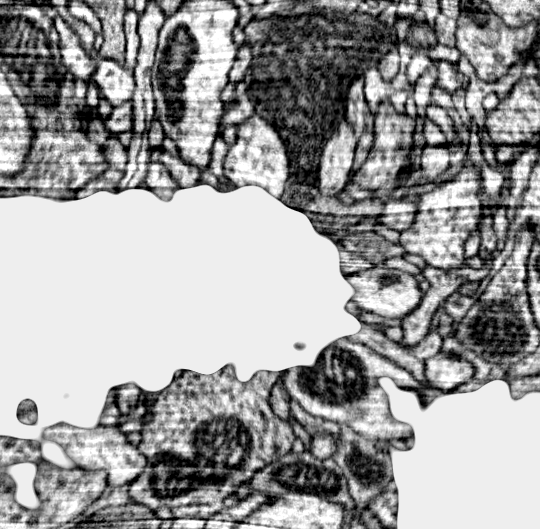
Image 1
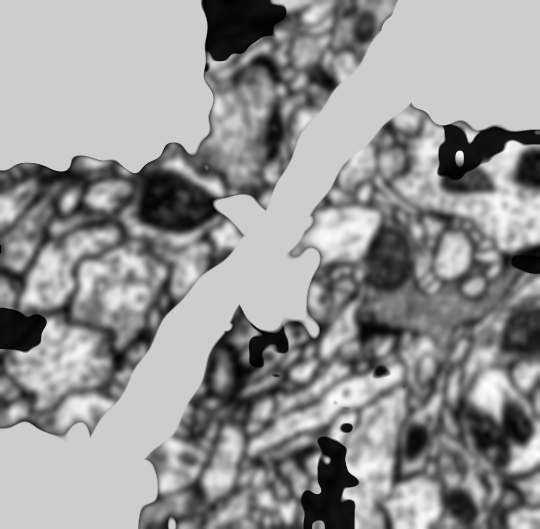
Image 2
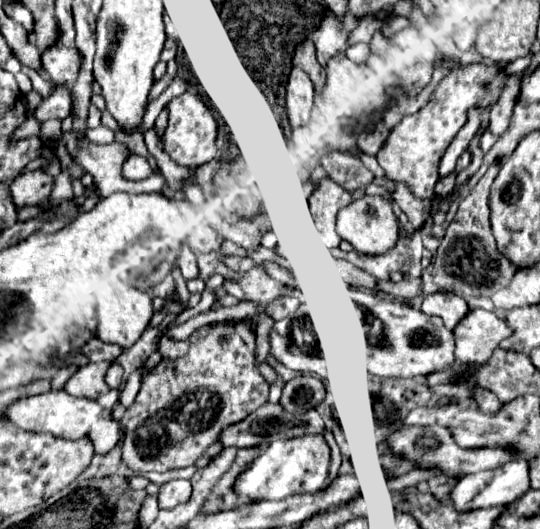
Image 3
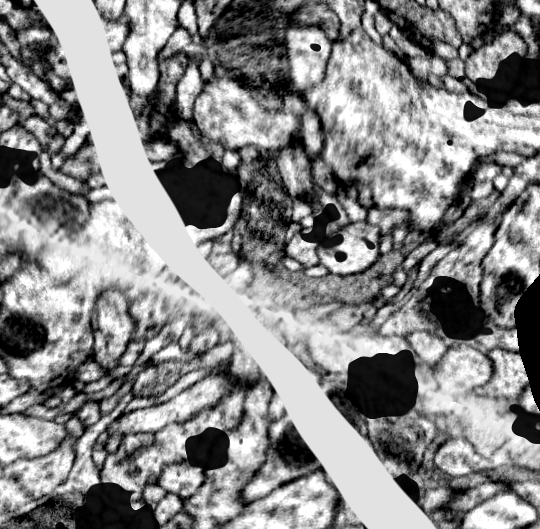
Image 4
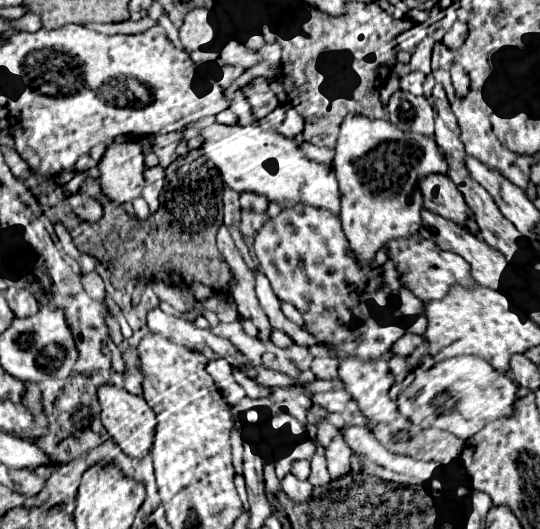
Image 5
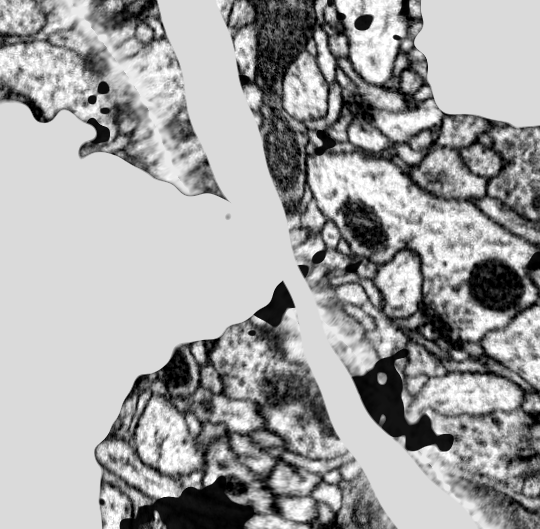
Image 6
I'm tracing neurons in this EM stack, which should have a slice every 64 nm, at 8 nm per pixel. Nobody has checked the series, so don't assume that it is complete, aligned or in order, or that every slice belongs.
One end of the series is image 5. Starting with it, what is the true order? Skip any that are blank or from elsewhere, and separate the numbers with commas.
5, 2, 4, 6, 3, 1

